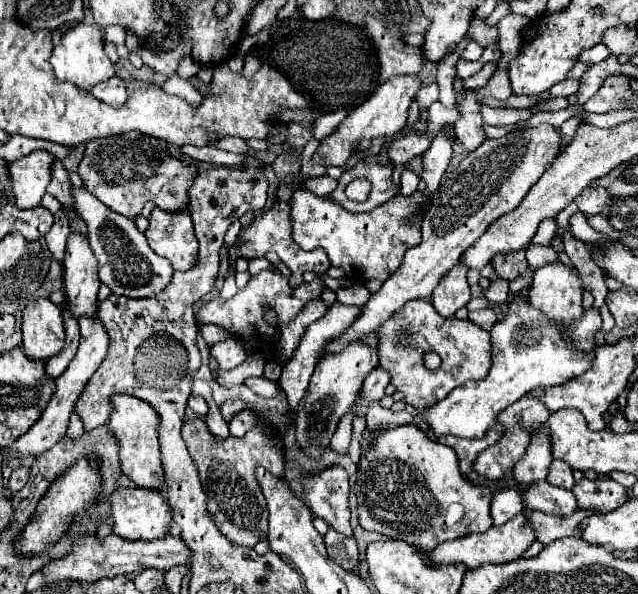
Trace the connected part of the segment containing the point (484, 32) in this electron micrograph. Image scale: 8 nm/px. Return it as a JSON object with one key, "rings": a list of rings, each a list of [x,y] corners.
{"rings":[[[471,19],[469,21],[469,29],[467,29],[469,33],[465,35],[465,37],[471,37],[473,41],[477,41],[479,45],[483,45],[483,47],[489,47],[489,45],[493,45],[493,43],[497,43],[497,39],[499,39],[499,31],[497,31],[497,27],[491,27],[491,25],[487,25],[485,23],[485,19]]]}

